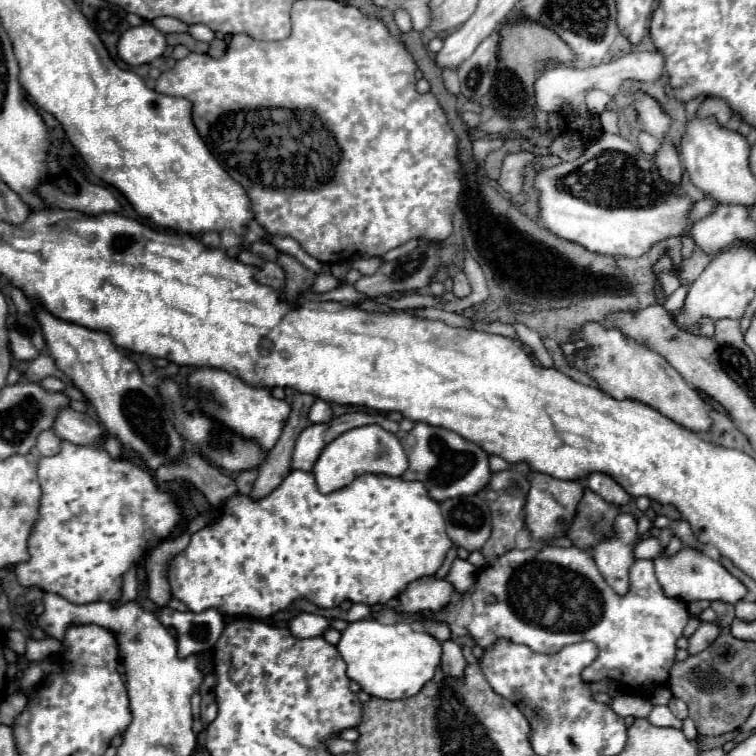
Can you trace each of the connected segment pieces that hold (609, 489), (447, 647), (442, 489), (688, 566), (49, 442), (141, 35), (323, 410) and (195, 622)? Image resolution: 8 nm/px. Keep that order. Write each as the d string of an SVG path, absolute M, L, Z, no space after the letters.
M591 473L587 477L587 487L591 491L595 491L597 495L601 495L603 499L607 499L609 503L615 505L625 505L629 501L629 495L623 491L623 487L619 487L619 483L615 483L609 475L605 473Z
M447 639L441 645L443 645L443 655L441 655L443 673L451 675L451 677L463 677L463 667L467 661L463 659L463 653L461 653L461 647L457 645L457 641Z
M415 423L415 427L401 437L401 443L409 459L409 469L405 471L403 479L421 481L429 497L437 503L463 495L475 495L491 479L489 453L477 443L467 441L449 429L433 427L429 423Z
M683 547L675 555L663 553L653 559L653 565L655 565L655 575L661 585L663 595L681 599L683 603L701 601L701 599L707 599L707 601L719 599L725 603L737 603L747 593L745 585L739 583L739 579L735 579L719 561L707 557L703 551L693 549L693 547Z
M43 431L37 435L37 443L35 449L39 451L39 455L57 455L59 453L59 443L61 439L53 435L53 431Z
M153 25L129 27L117 41L117 55L131 67L149 63L161 57L167 49L165 35Z
M317 399L309 409L309 421L311 423L329 423L331 421L331 407L327 401Z
M205 609L201 613L173 611L171 627L177 631L179 657L187 657L193 653L211 651L225 627L225 621L215 609Z

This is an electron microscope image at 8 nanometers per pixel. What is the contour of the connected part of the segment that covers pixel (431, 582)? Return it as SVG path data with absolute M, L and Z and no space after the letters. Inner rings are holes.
M423 577L407 587L399 595L399 611L439 611L439 607L447 605L453 597L453 585L445 579Z

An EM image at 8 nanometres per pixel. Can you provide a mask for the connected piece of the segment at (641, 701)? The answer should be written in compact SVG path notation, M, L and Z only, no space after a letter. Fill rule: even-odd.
M621 693L613 699L611 703L613 711L621 717L647 717L651 707L649 707L649 699L645 695L631 695L631 693Z

